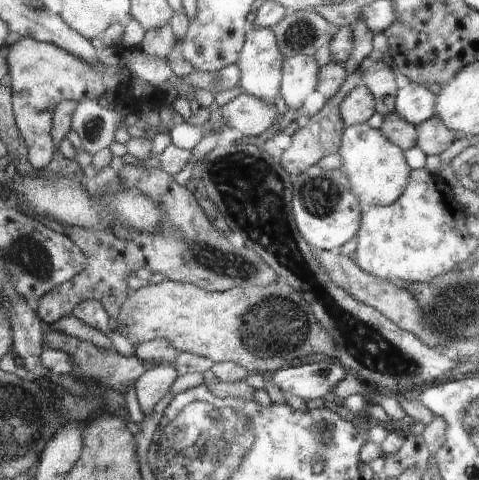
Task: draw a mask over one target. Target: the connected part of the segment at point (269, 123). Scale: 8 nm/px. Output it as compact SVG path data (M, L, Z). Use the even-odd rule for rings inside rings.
M240 94L223 107L226 122L230 127L240 130L246 140L261 138L264 132L276 126L280 113L275 104Z

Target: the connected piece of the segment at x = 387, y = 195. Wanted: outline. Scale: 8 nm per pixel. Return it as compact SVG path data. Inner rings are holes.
M367 123L344 128L344 138L337 154L342 158L341 170L350 178L354 194L362 200L362 206L366 206L366 209L373 205L386 206L397 201L405 192L413 172L404 160L404 150L382 130L371 128Z

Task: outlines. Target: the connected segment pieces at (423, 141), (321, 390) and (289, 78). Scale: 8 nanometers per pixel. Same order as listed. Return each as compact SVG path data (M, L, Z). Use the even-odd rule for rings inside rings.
M438 116L417 125L417 132L416 146L427 156L442 154L459 136L454 130L448 130Z
M315 362L291 366L269 374L270 382L279 388L280 392L288 392L306 400L322 398L334 390L340 380L346 376L346 369L334 362Z
M298 54L285 58L281 95L285 106L303 111L304 100L316 91L320 67L313 56Z

